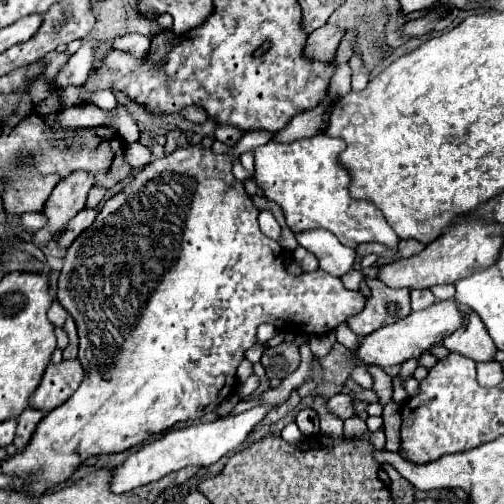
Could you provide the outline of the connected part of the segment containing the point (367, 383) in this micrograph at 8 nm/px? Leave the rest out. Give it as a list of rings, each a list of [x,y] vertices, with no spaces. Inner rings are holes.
[[[355,364],[355,366],[351,368],[351,380],[353,380],[355,384],[363,386],[363,388],[371,388],[371,384],[373,384],[371,374],[369,374],[367,368],[361,366],[361,364]]]

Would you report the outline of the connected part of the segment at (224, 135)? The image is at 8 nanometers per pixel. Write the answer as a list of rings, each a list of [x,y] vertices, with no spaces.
[[[217,126],[215,128],[215,138],[223,140],[227,146],[233,146],[241,136],[243,136],[243,132],[233,126]]]

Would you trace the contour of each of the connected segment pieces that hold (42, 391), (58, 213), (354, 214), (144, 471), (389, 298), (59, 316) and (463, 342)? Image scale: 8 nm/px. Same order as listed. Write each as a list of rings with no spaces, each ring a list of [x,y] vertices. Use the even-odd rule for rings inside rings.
[[[63,360],[61,364],[49,364],[41,384],[29,398],[29,408],[51,412],[53,408],[61,406],[81,384],[83,380],[83,366],[79,360]]]
[[[73,172],[73,176],[61,180],[53,188],[43,208],[47,224],[33,234],[33,244],[39,250],[47,246],[57,236],[57,232],[61,232],[67,226],[67,222],[85,208],[87,192],[91,186],[93,186],[93,176],[85,172]]]
[[[317,134],[313,138],[303,138],[303,140],[297,140],[291,144],[277,144],[271,140],[253,152],[255,154],[255,182],[259,184],[259,188],[263,190],[263,194],[269,200],[273,200],[281,206],[287,226],[295,234],[325,228],[333,236],[337,236],[341,244],[351,246],[351,248],[357,248],[357,244],[361,244],[361,242],[379,242],[391,250],[397,250],[399,236],[393,232],[393,228],[389,228],[389,224],[385,224],[385,218],[381,216],[381,212],[377,212],[377,208],[373,208],[373,204],[365,204],[365,200],[353,200],[349,196],[349,192],[347,192],[349,174],[337,164],[337,156],[343,148],[345,148],[345,144],[341,144],[341,140],[329,138],[323,134]]]
[[[257,404],[257,406],[253,406],[253,408],[249,408],[249,410],[241,412],[241,414],[235,414],[235,416],[223,416],[223,418],[215,418],[215,420],[209,420],[209,422],[201,422],[201,424],[169,430],[165,436],[145,444],[139,452],[131,454],[123,464],[119,464],[115,468],[111,490],[121,494],[121,492],[127,492],[131,488],[155,482],[155,480],[163,478],[165,474],[177,472],[177,470],[181,470],[185,466],[191,466],[191,464],[209,466],[213,462],[217,462],[219,458],[223,458],[225,454],[239,450],[243,446],[243,442],[247,440],[249,432],[271,410],[273,410],[271,404]]]
[[[373,268],[365,270],[365,280],[371,286],[373,294],[367,300],[363,312],[349,318],[349,328],[359,336],[367,336],[381,326],[393,324],[405,318],[411,312],[409,306],[409,288],[389,288],[381,280],[373,278]]]
[[[55,300],[55,302],[51,304],[51,308],[47,310],[47,318],[49,318],[49,322],[51,322],[53,326],[61,328],[61,326],[63,326],[63,322],[65,322],[65,318],[67,318],[67,312],[65,312],[65,310],[63,310],[63,306]]]
[[[467,314],[465,324],[443,340],[443,346],[449,352],[459,352],[475,362],[493,362],[497,346],[487,334],[481,318],[477,314]]]

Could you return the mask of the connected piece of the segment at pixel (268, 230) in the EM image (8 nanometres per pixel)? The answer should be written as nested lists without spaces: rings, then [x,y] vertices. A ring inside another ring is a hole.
[[[267,210],[259,212],[259,226],[261,226],[261,232],[263,232],[267,238],[271,238],[271,240],[275,240],[275,242],[281,240],[281,226],[277,224],[277,220],[273,218],[271,212],[267,212]]]

